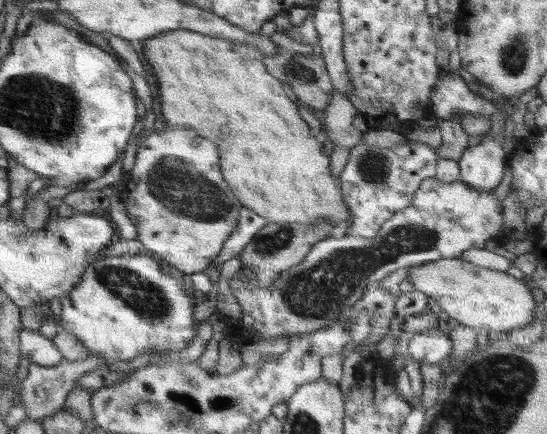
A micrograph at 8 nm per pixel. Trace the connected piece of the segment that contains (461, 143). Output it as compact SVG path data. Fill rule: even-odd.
M452 114L449 119L443 119L440 123L442 145L436 149L436 153L444 160L456 160L462 156L469 147L468 134L462 128L462 114Z

